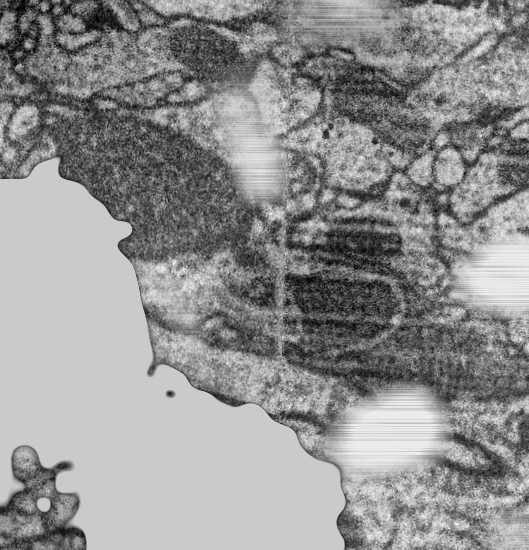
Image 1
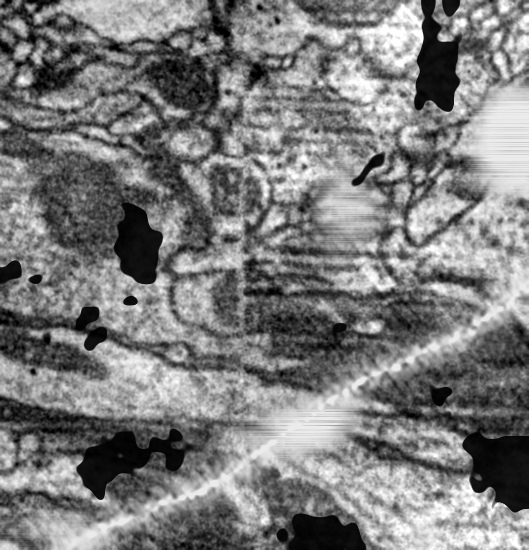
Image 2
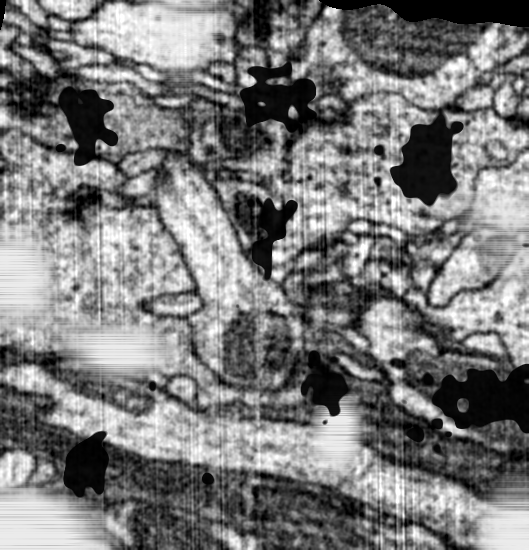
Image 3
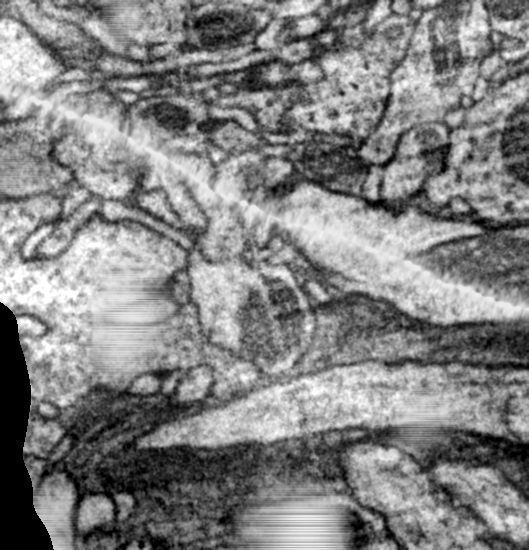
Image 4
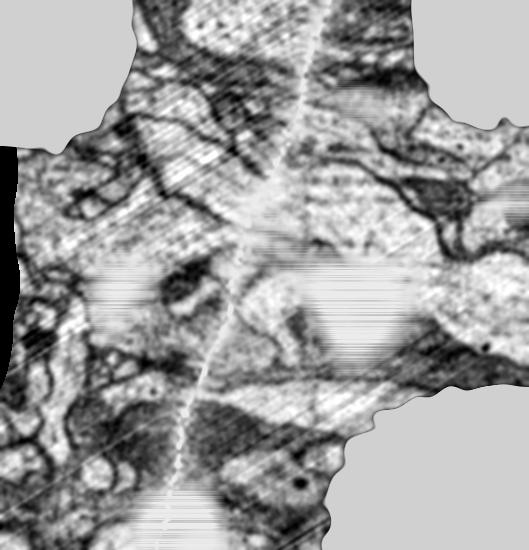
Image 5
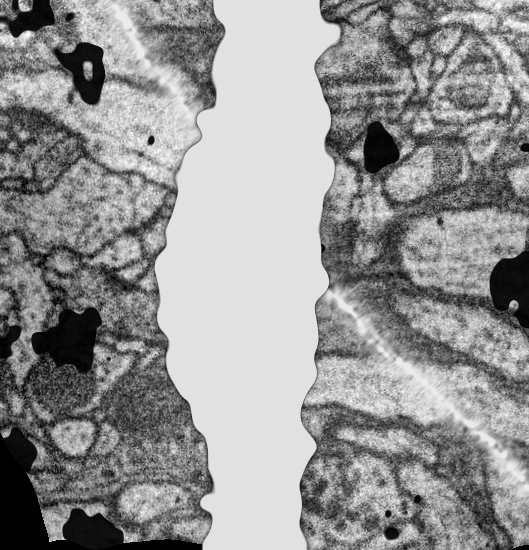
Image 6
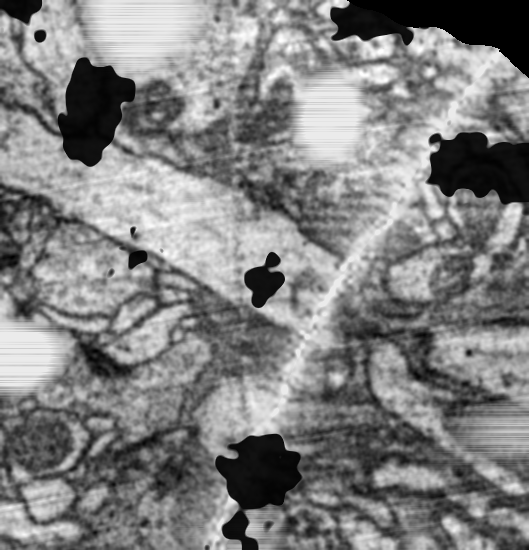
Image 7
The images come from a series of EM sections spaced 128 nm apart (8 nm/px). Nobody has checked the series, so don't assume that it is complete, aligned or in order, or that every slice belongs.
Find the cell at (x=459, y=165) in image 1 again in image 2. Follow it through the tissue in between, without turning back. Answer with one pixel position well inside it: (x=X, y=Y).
(x=400, y=198)

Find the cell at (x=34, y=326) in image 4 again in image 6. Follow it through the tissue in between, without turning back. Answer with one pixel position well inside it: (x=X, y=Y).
(x=65, y=263)

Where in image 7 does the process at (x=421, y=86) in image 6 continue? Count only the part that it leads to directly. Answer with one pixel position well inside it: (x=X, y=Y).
(x=409, y=229)

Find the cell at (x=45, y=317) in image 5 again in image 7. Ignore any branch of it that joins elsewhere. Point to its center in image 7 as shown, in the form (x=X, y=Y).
(x=42, y=445)

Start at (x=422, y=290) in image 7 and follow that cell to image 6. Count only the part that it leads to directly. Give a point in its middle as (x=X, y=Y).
(x=437, y=167)

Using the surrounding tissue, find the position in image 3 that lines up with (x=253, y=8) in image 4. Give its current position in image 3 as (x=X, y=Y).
(x=372, y=75)

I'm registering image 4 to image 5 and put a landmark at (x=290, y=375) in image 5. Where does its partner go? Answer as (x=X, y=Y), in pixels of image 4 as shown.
(x=271, y=387)

